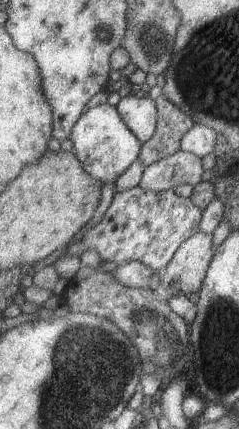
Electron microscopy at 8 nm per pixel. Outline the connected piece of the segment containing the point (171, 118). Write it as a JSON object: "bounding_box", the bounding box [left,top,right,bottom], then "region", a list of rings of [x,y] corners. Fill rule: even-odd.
{"bounding_box":[140,94,194,167],"region":[[[164,94],[155,101],[157,106],[157,127],[154,134],[141,143],[140,162],[145,167],[180,151],[182,138],[194,128],[193,118],[182,112],[179,106],[170,102]]]}

